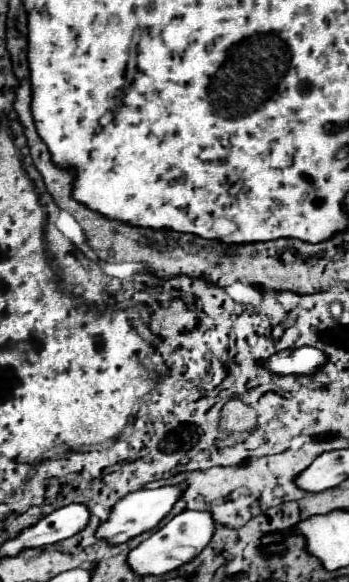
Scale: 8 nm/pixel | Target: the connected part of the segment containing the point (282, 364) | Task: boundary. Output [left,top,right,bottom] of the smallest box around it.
[257,347,327,375]

